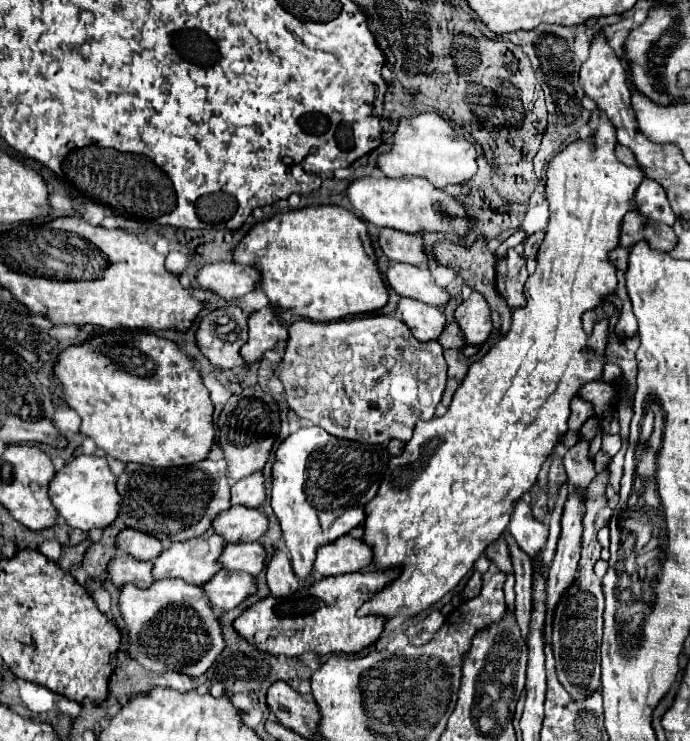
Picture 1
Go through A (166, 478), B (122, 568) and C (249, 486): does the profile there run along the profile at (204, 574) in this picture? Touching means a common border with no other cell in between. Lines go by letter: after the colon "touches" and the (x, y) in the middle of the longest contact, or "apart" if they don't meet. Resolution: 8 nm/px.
A: touches (186, 539)
B: touches (151, 571)
C: apart

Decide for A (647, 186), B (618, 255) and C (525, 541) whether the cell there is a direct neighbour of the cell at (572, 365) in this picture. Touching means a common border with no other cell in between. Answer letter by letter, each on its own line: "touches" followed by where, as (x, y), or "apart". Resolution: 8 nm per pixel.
A: touches (635, 192)
B: touches (609, 258)
C: touches (512, 513)

